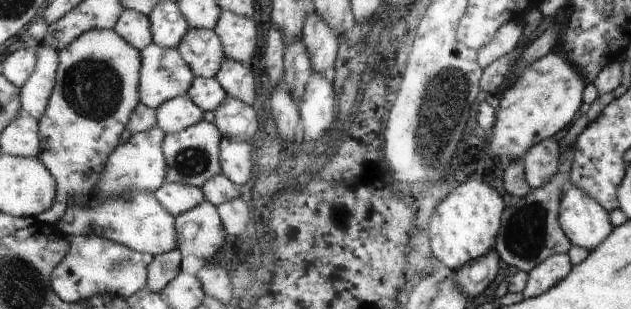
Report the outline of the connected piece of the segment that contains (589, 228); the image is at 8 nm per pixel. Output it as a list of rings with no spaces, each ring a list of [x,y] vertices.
[[[566,186],[558,213],[559,225],[570,245],[592,252],[612,235],[609,213],[579,187]]]

